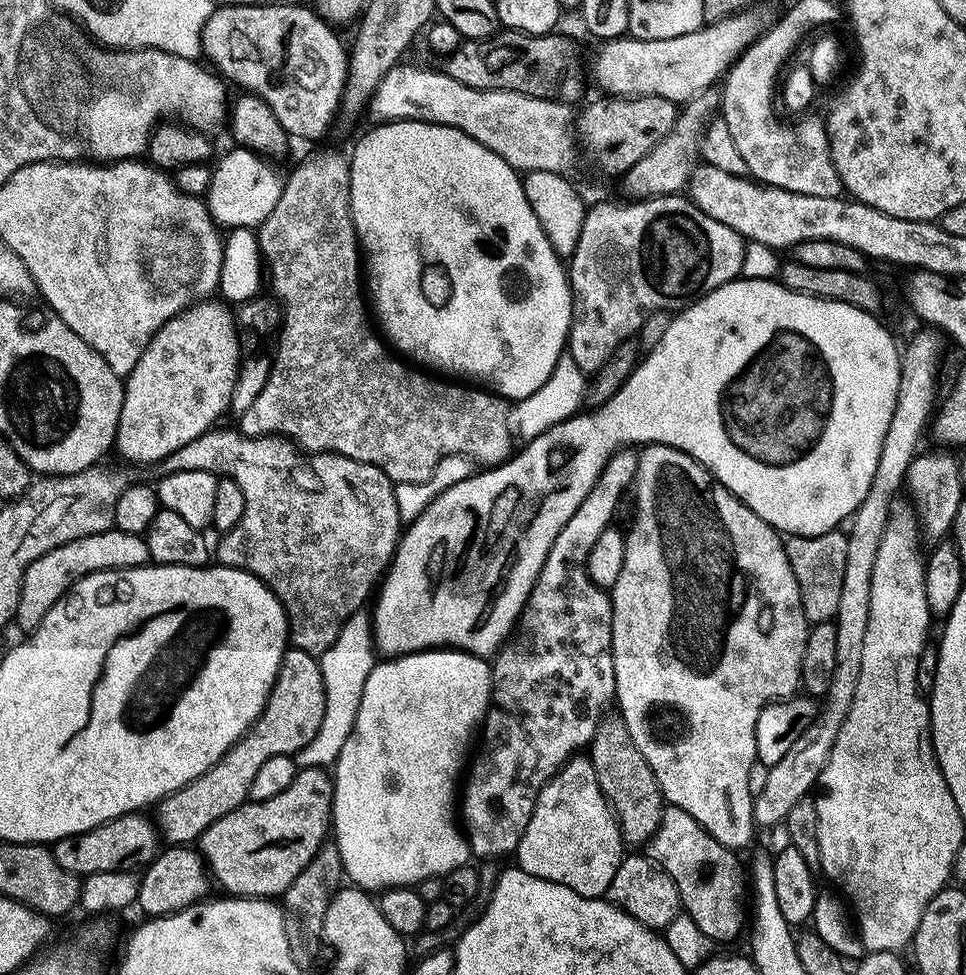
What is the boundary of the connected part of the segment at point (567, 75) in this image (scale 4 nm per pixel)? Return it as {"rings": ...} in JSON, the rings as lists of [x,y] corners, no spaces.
{"rings":[[[500,30],[484,40],[461,39],[453,52],[447,53],[448,60],[442,71],[464,86],[480,91],[517,91],[518,94],[551,97],[558,101],[575,102],[584,92],[584,80],[580,77],[580,64],[576,61],[576,48],[561,34],[531,36],[525,32]]]}

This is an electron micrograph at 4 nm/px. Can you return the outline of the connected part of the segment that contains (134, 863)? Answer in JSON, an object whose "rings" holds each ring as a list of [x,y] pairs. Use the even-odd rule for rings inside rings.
{"rings":[[[128,812],[85,832],[67,836],[51,845],[52,857],[62,870],[81,878],[102,874],[102,870],[140,870],[156,859],[162,848],[162,837],[153,821],[140,812]]]}

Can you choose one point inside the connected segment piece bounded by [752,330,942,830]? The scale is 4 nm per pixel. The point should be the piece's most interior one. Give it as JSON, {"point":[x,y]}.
{"point":[791,778]}

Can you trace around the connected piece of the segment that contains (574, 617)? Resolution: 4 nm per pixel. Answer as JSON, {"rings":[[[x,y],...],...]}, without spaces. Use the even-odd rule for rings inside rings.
{"rings":[[[632,446],[621,448],[609,458],[590,494],[582,498],[582,506],[578,506],[578,510],[570,514],[570,522],[558,530],[558,538],[554,538],[554,546],[550,546],[550,554],[546,554],[546,562],[528,601],[520,611],[512,635],[505,640],[499,652],[491,657],[492,703],[484,716],[482,735],[475,749],[476,757],[474,752],[462,784],[462,831],[471,855],[481,856],[481,861],[492,862],[497,859],[495,856],[517,851],[519,840],[526,833],[540,788],[569,759],[591,745],[601,720],[609,711],[608,703],[611,705],[615,701],[612,598],[590,578],[588,559],[598,534],[602,534],[602,530],[613,523],[612,515],[624,491],[627,488],[629,491],[635,485],[639,461],[637,449]]]}

